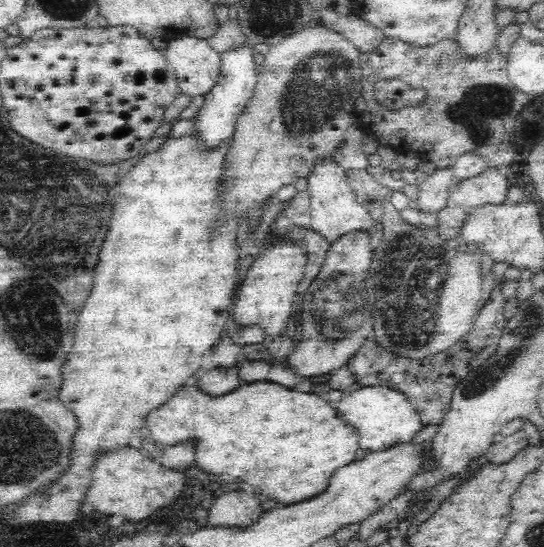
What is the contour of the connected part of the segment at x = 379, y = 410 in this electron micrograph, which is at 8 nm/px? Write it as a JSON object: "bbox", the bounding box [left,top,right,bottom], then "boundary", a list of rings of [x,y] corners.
{"bbox":[336,387,424,454],"boundary":[[[362,387],[348,396],[344,395],[338,402],[336,416],[344,424],[350,424],[358,430],[360,450],[369,454],[411,442],[414,435],[424,427],[409,400],[389,387]]]}

